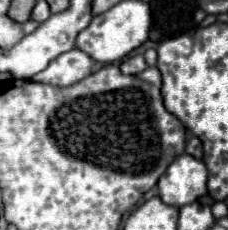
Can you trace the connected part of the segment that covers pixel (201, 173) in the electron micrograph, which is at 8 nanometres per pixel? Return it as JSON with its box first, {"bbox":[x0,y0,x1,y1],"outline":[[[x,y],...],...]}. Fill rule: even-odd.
{"bbox":[159,154,207,208],"outline":[[[189,154],[177,156],[159,178],[159,196],[165,204],[181,208],[207,194],[207,168]]]}

